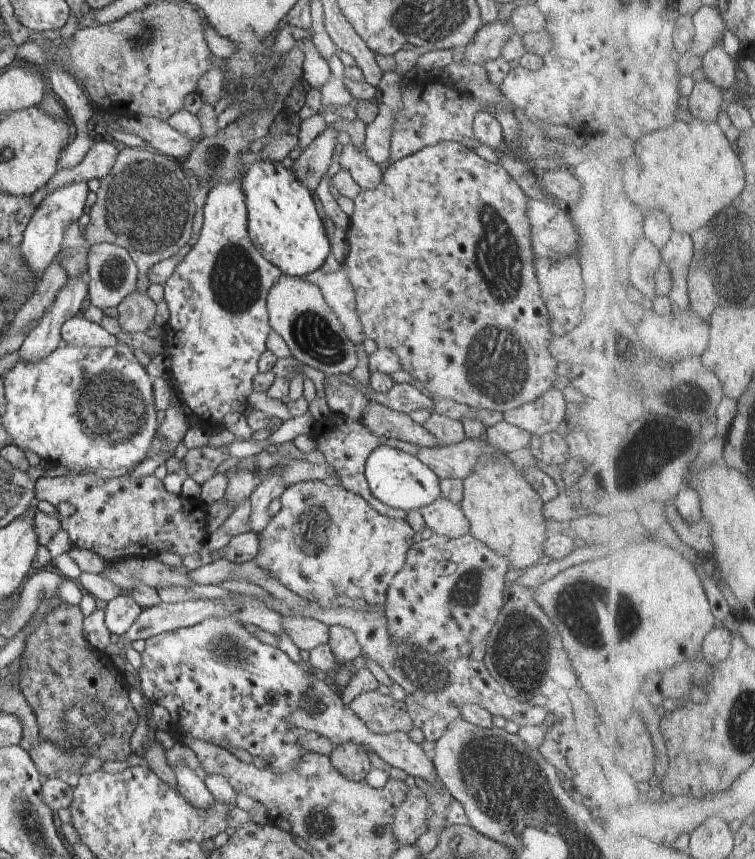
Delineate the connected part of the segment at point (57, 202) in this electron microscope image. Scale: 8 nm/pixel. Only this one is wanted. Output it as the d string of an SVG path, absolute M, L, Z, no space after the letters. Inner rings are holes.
M74 180L69 185L56 189L42 199L40 206L35 210L30 222L27 224L18 249L21 262L38 279L36 280L37 287L45 270L53 263L61 251L65 228L71 222L78 221L80 216L82 216L88 191L86 183L76 183Z

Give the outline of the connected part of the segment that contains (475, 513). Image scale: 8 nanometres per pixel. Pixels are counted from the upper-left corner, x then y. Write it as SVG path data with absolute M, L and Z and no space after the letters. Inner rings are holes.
M501 453L496 454L496 456L490 456L488 462L486 462L484 466L476 466L476 468L472 470L470 476L466 476L466 478L462 479L462 486L463 490L460 507L466 515L466 518L469 520L469 534L475 536L480 542L483 542L490 550L497 552L500 556L507 559L507 563L511 569L522 570L522 568L528 569L529 567L536 565L536 562L538 562L538 560L544 555L544 547L542 547L542 544L544 544L544 540L547 538L545 516L543 515L543 506L545 504L542 502L540 495L534 492L530 484L528 484L528 481L524 478L518 466L509 464L508 460L506 460L505 456Z

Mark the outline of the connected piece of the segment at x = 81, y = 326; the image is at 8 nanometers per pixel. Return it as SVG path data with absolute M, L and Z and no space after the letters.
M73 316L61 328L61 340L64 346L117 347L117 338L99 324Z

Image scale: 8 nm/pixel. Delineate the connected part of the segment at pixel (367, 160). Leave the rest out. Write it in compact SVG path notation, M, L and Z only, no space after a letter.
M352 143L341 148L337 156L342 169L346 169L361 189L373 189L380 184L383 174L377 162L365 151L365 147L356 148Z

